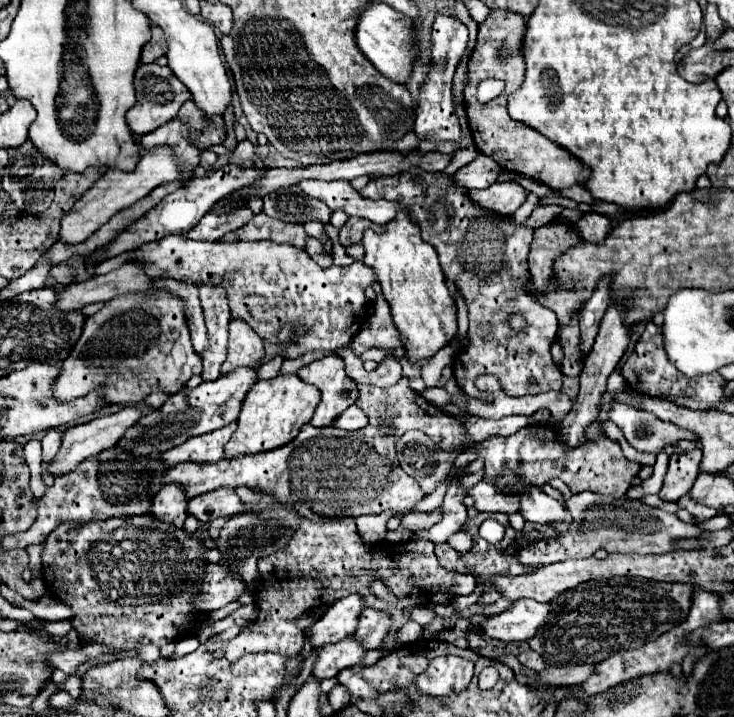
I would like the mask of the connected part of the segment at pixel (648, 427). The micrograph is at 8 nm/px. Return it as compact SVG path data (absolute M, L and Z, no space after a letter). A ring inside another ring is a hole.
M614 403L608 415L622 429L626 441L644 453L658 455L664 445L674 445L680 439L696 439L694 433L684 431L672 423L664 423L652 413L640 411L632 405Z

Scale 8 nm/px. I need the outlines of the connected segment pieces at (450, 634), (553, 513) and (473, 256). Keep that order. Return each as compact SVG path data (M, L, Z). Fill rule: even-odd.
M459 619L453 630L443 631L438 636L438 639L440 639L440 641L449 642L462 649L469 649L467 639L464 635L466 629L469 629L471 625L468 621L468 619Z
M524 487L520 489L520 513L526 521L538 525L554 525L568 521L568 509L546 495L540 487Z
M412 167L406 173L372 179L360 193L364 197L370 197L370 199L390 199L390 201L404 203L410 209L414 221L420 225L422 237L428 243L432 243L434 249L438 251L440 265L444 269L446 279L450 279L458 287L458 291L462 293L462 297L468 305L468 319L470 319L468 339L470 339L470 343L464 347L462 353L458 353L454 357L452 371L454 371L454 379L456 379L458 387L466 395L478 397L482 401L492 399L490 391L476 389L476 379L480 375L494 375L498 379L502 391L510 397L538 395L538 393L546 393L552 389L562 389L562 371L554 365L552 355L550 355L550 347L552 347L554 337L558 333L556 313L550 311L548 307L544 307L528 291L530 275L528 275L526 259L528 259L530 243L534 237L534 229L526 227L524 223L514 223L506 215L494 215L492 211L486 211L484 207L476 207L476 203L472 203L472 199L468 197L468 189L454 183L454 179L450 175L430 173L430 171L424 171L422 167ZM510 313L522 313L526 317L526 321L528 321L526 331L514 333L508 327L506 317Z

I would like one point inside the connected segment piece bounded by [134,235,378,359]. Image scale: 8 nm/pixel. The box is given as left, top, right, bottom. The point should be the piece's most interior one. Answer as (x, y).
(269, 285)

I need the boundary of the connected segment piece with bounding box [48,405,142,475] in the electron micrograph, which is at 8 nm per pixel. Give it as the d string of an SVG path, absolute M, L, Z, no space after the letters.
M124 405L118 413L112 413L112 415L104 415L104 417L98 417L98 419L92 419L88 423L82 423L82 425L74 425L70 429L66 429L64 437L62 437L62 445L60 445L60 451L58 455L52 459L52 463L48 465L48 471L52 475L62 475L62 471L72 471L74 465L78 465L82 459L88 459L92 455L98 455L98 451L104 451L104 449L110 449L112 445L118 443L118 439L122 439L122 435L126 433L126 429L130 429L138 419L142 417L142 409L136 407L136 405Z

